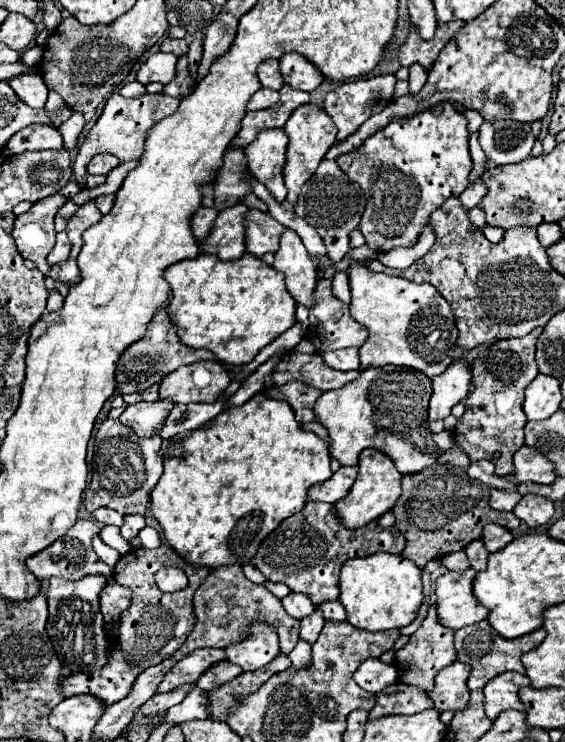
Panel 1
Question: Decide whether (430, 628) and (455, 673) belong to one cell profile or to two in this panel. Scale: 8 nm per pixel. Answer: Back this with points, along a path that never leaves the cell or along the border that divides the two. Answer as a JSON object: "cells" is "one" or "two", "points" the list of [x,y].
{"cells":"two","points":[[428,692],[435,686],[435,677],[439,674],[439,671],[442,671],[457,660]]}

